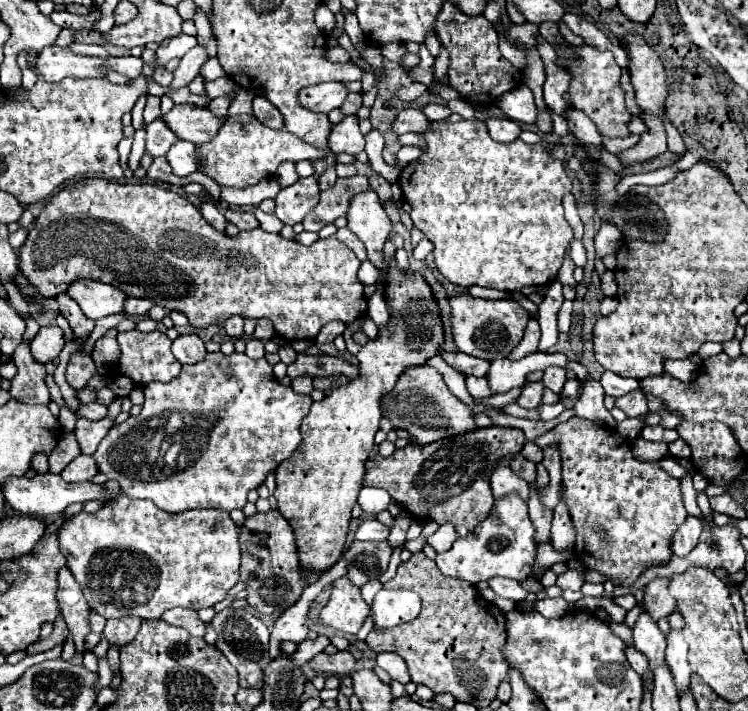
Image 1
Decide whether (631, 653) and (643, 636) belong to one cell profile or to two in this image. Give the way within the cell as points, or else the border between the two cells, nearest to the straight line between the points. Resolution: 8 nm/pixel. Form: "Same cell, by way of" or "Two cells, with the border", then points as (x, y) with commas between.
Two cells, with the border (632, 642), (634, 643), (634, 646), (648, 659), (647, 671), (642, 676)

